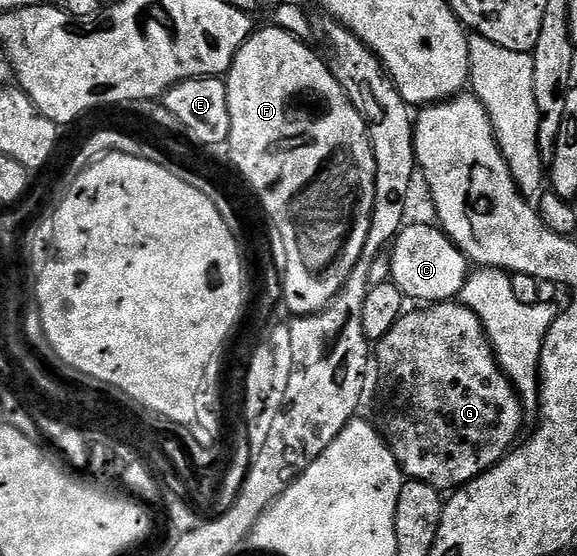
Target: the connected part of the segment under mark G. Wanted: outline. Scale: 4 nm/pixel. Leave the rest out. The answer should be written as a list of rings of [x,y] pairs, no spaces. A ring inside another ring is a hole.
[[[458,300],[435,302],[425,308],[414,309],[418,310],[412,311],[411,314],[410,311],[403,313],[401,320],[392,328],[392,332],[388,332],[388,336],[381,338],[372,350],[372,358],[376,366],[378,362],[378,378],[382,381],[383,392],[386,393],[386,407],[382,410],[380,433],[390,446],[391,452],[396,456],[402,473],[407,479],[432,484],[437,490],[443,492],[453,492],[466,486],[486,470],[491,470],[501,458],[505,458],[510,453],[512,447],[519,441],[518,433],[522,430],[524,411],[513,384],[500,368],[498,357],[494,355],[494,350],[490,347],[486,330],[482,327],[482,322],[476,316],[476,312],[472,312]]]

